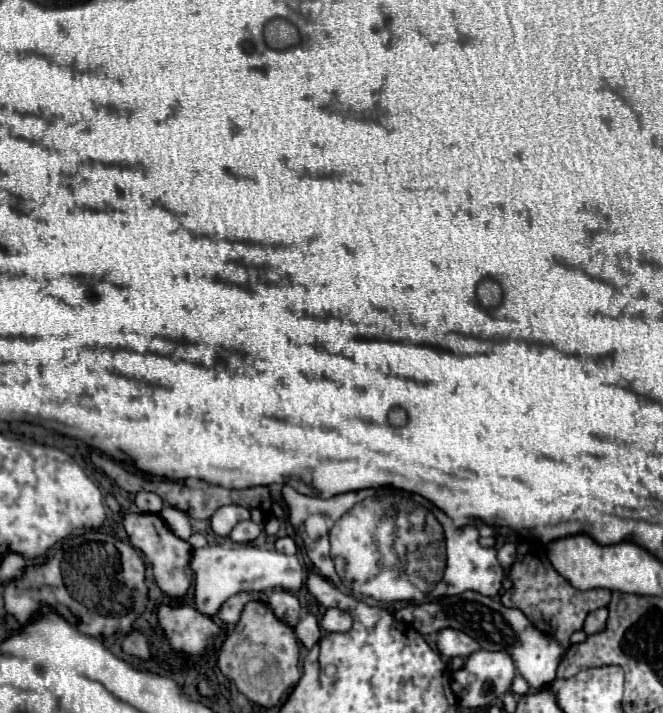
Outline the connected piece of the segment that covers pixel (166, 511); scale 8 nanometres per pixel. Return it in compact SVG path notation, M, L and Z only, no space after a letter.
M167 506L167 508L163 508L163 510L159 512L159 516L167 522L169 530L171 530L175 536L179 536L181 540L189 540L189 536L191 536L191 522L189 522L189 516L187 516L185 512Z

